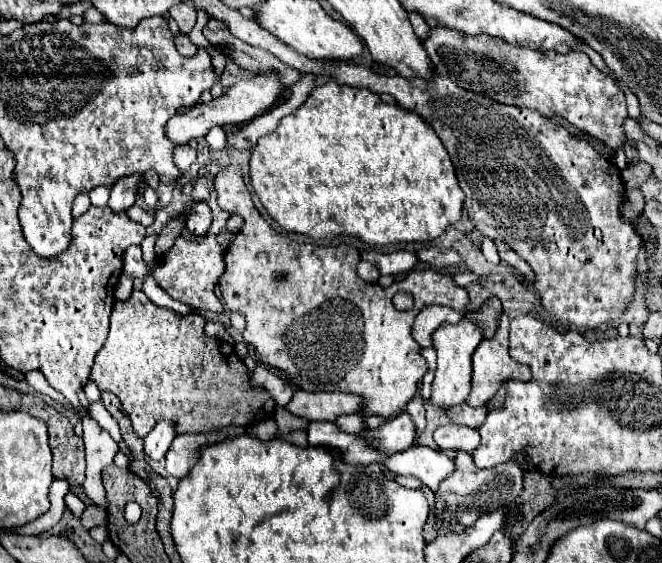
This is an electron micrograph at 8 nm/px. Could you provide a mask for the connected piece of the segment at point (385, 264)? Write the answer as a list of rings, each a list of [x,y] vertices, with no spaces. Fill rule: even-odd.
[[[398,250],[398,252],[364,252],[362,254],[364,260],[372,262],[380,274],[390,274],[390,276],[398,276],[398,274],[404,274],[404,272],[410,272],[418,258],[414,252],[406,252],[406,250]]]

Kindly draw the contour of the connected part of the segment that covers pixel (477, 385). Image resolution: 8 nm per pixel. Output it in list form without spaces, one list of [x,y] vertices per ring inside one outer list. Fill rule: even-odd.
[[[502,314],[502,318],[504,318],[504,322],[500,322],[496,336],[492,340],[482,340],[472,354],[472,392],[468,394],[468,400],[466,400],[466,404],[472,406],[472,408],[484,406],[498,392],[498,388],[506,380],[522,380],[522,382],[530,380],[530,368],[514,362],[508,356],[508,326],[510,326],[510,320],[508,320],[506,314]]]

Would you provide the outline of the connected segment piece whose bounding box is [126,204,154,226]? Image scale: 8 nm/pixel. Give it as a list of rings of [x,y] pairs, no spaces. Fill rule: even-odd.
[[[134,204],[128,212],[126,212],[134,222],[138,222],[138,224],[142,224],[142,226],[150,226],[152,222],[154,222],[154,216],[152,216],[152,212],[148,212],[148,210],[144,210],[144,208],[140,208],[138,204]]]

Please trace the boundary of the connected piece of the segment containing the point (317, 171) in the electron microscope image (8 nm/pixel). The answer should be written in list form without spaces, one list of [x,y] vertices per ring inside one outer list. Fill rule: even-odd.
[[[334,80],[314,88],[294,114],[284,116],[274,132],[258,140],[250,156],[250,180],[266,212],[284,230],[310,238],[356,236],[370,246],[430,242],[460,220],[464,204],[446,148],[418,114],[384,104],[370,90],[340,86]]]

